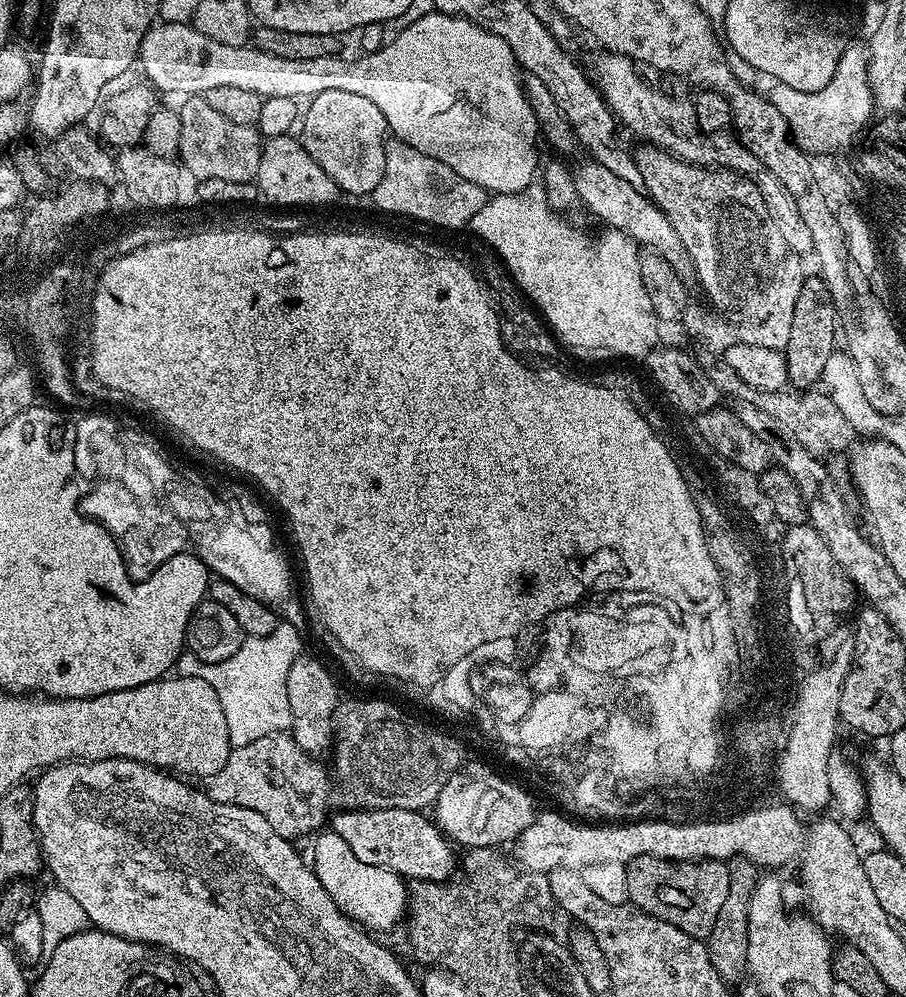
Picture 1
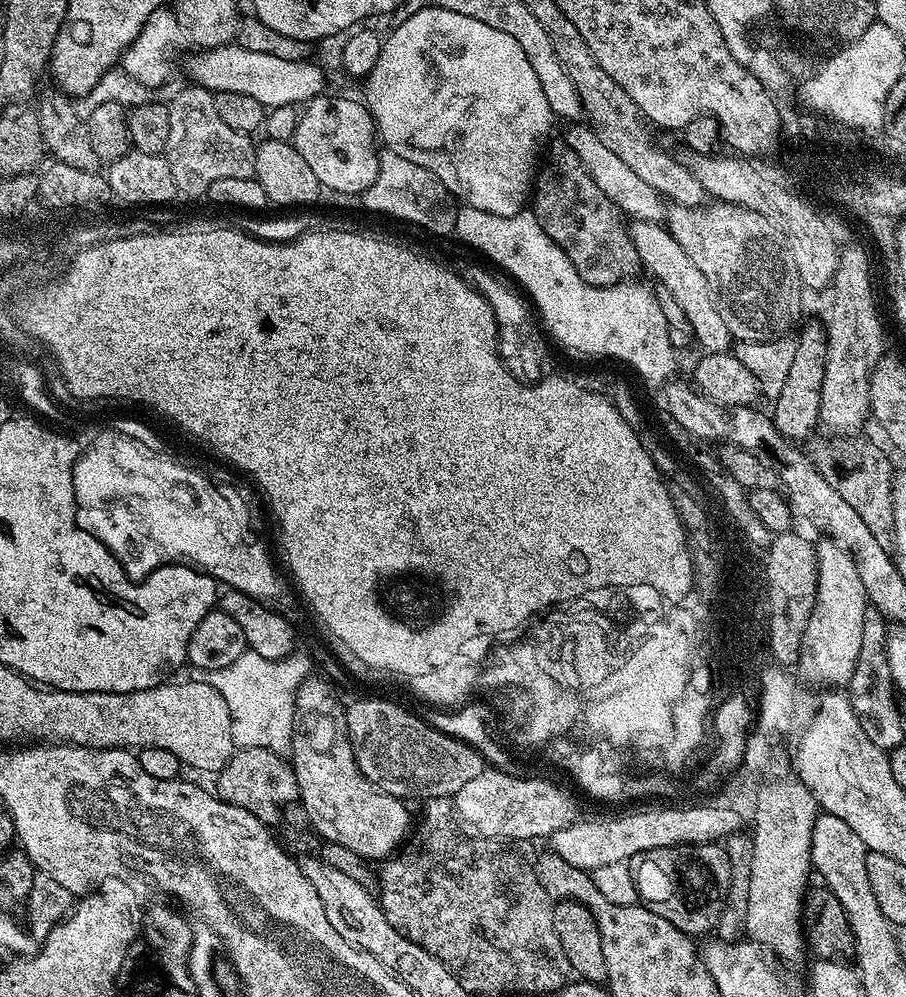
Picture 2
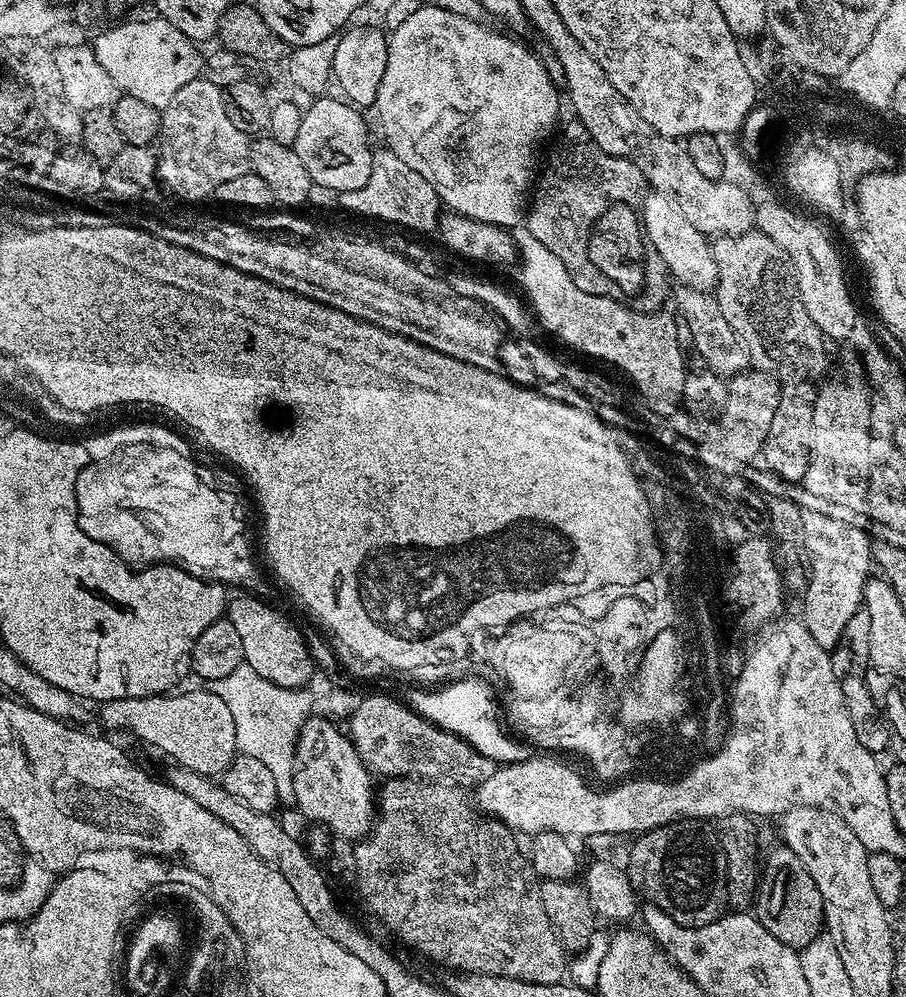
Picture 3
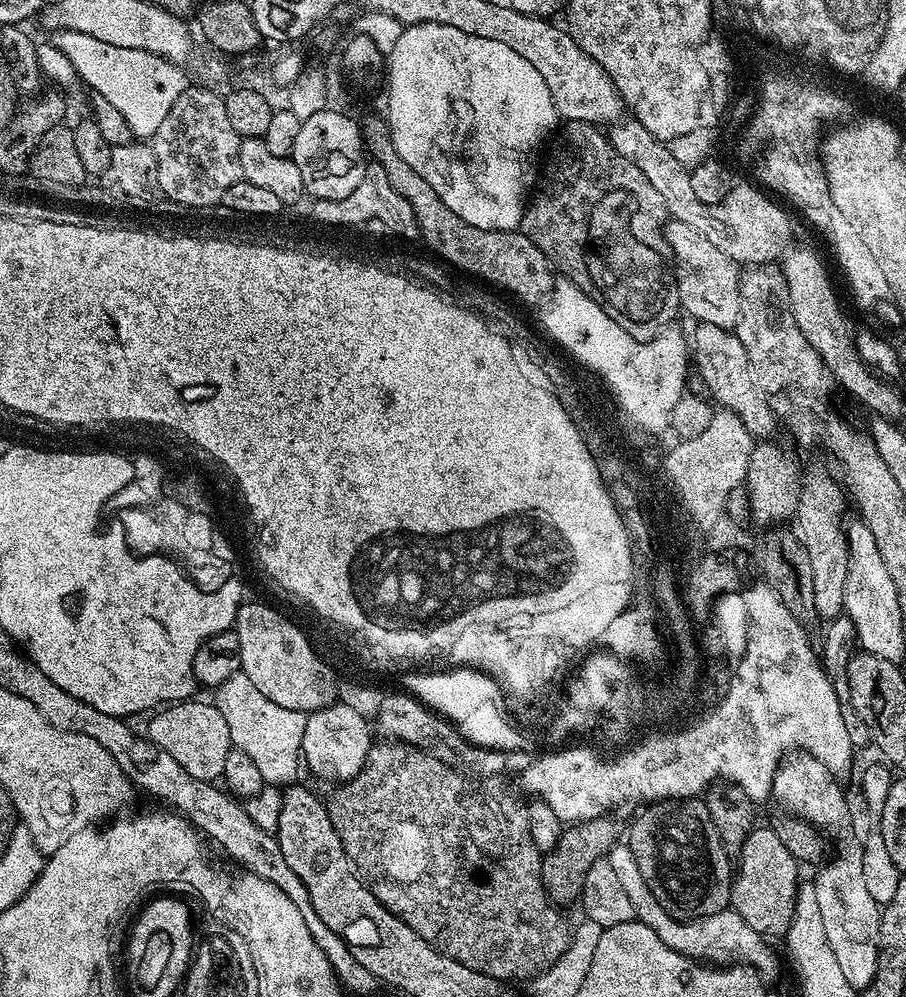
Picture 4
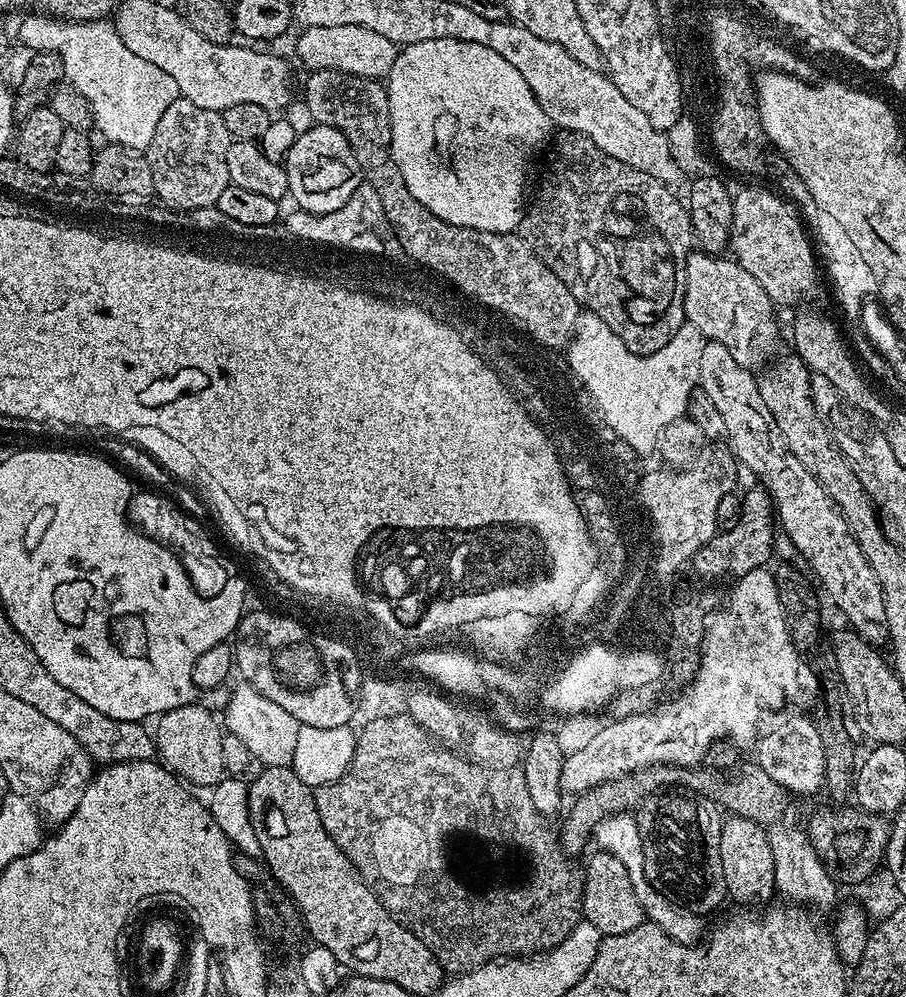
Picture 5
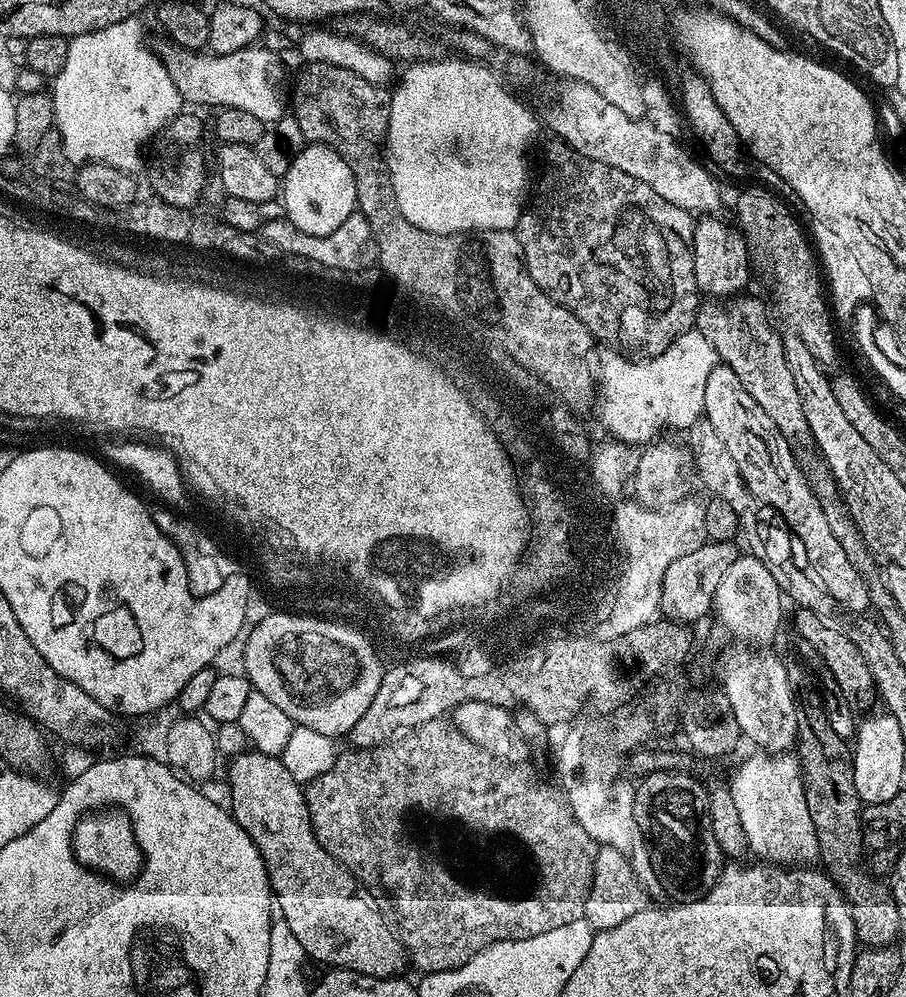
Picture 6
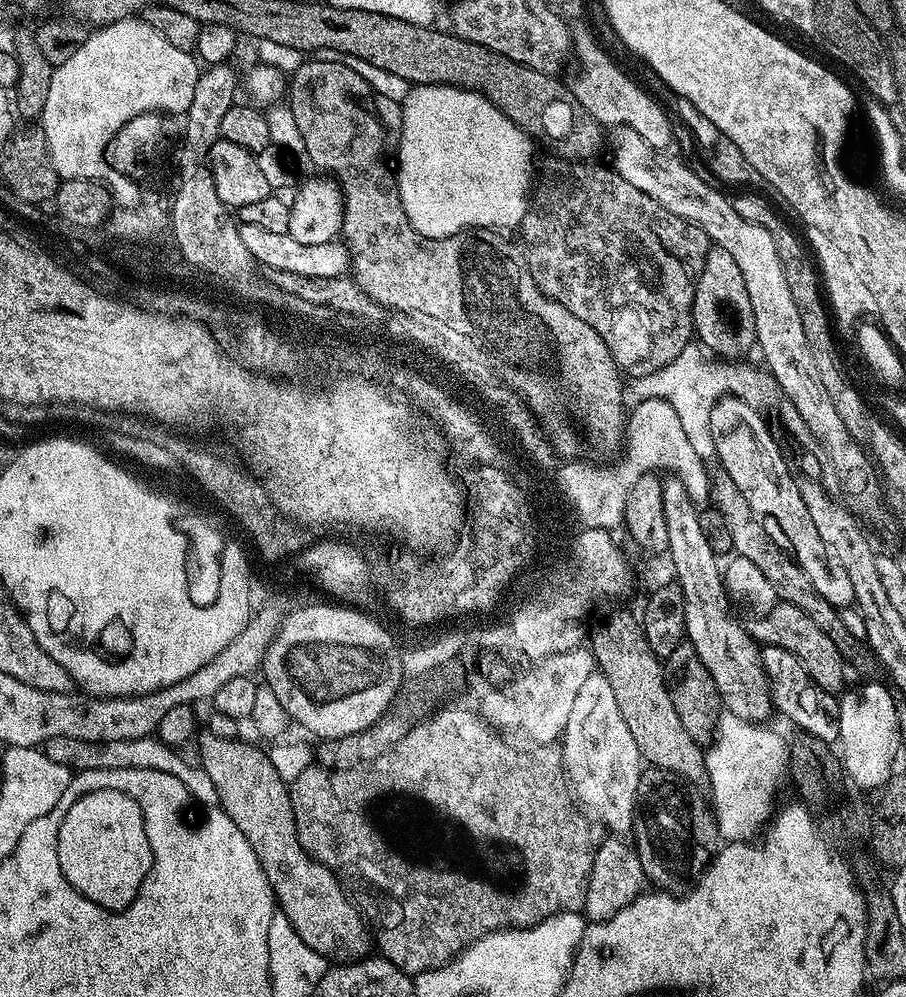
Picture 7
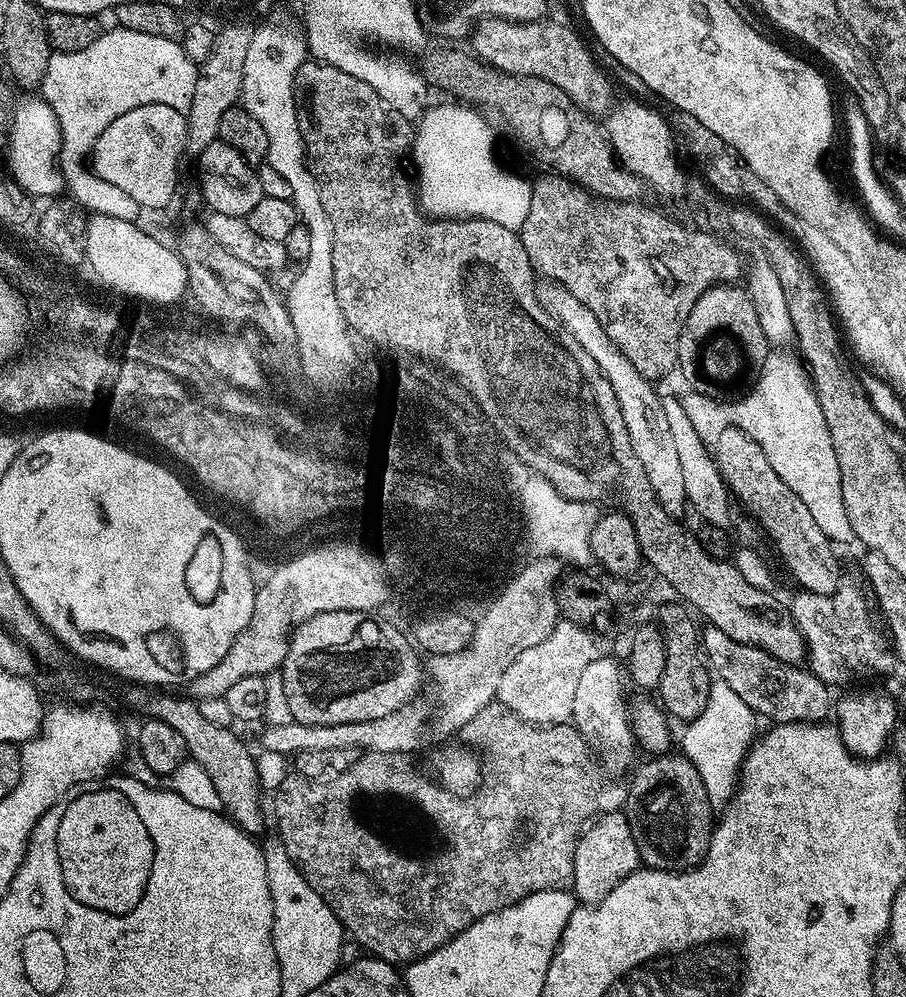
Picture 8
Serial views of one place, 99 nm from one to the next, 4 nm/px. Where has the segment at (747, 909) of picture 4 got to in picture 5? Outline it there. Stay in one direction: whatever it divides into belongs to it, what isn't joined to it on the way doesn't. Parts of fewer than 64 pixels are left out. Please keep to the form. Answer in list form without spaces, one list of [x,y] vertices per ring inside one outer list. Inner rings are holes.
[[[729,815],[720,826],[718,854],[722,854],[722,878],[726,878],[726,890],[731,899],[740,904],[760,904],[768,895],[773,895],[776,887],[774,878],[774,854],[770,850],[768,832],[765,825],[755,824],[750,818]]]

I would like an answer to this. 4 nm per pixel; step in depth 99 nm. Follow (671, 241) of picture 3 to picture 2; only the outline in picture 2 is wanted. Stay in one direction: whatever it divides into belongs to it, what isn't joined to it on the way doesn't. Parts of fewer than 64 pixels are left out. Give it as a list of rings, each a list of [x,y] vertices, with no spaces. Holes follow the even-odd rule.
[[[576,122],[569,128],[572,129],[568,133],[563,133],[563,140],[572,147],[574,154],[578,154],[582,166],[586,166],[586,170],[594,178],[594,182],[602,190],[602,194],[606,194],[612,199],[621,213],[632,220],[660,222],[665,219],[666,202],[660,193],[654,190],[654,186],[642,182],[642,178],[638,178],[638,174],[634,174],[634,170],[630,170],[630,166],[626,166],[626,162],[622,162],[622,158],[618,158],[618,154],[606,150],[602,140],[594,134],[594,130],[588,127],[587,123]]]

